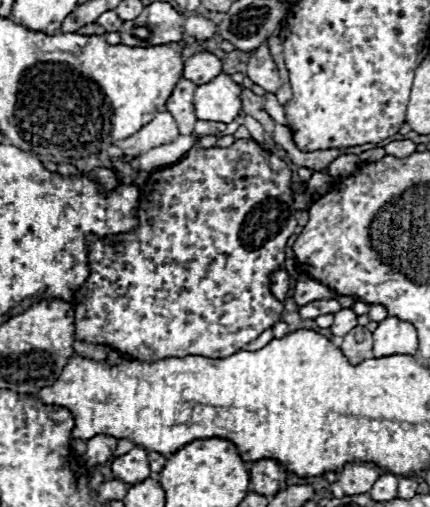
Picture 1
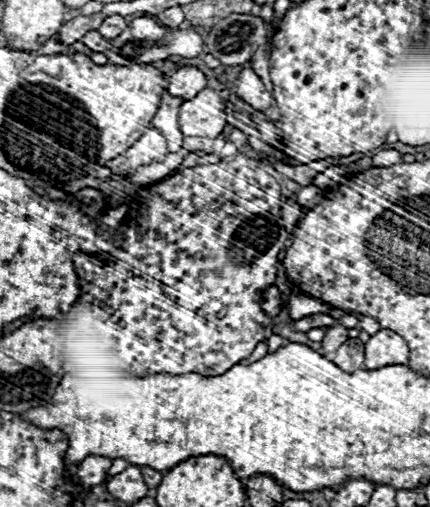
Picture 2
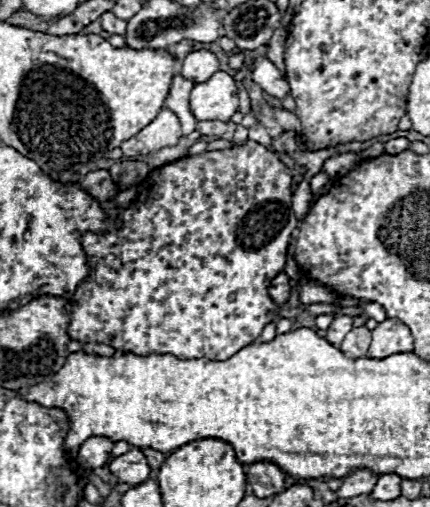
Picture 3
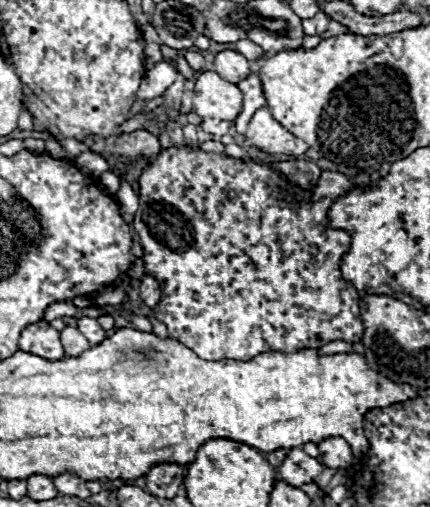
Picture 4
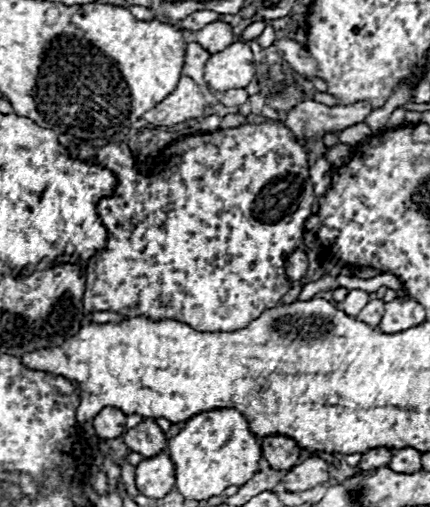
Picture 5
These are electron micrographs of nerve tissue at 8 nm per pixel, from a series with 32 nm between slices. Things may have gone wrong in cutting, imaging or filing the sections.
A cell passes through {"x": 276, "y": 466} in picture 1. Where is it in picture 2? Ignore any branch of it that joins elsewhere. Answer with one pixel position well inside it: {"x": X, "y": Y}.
{"x": 264, "y": 493}

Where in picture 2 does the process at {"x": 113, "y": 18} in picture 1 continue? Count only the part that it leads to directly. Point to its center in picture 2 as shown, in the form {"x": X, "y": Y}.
{"x": 97, "y": 43}

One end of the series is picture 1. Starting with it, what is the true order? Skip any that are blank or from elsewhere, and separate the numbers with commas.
1, 2, 3, 4, 5

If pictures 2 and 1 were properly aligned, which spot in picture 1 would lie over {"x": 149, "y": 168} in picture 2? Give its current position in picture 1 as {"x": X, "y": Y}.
{"x": 161, "y": 150}

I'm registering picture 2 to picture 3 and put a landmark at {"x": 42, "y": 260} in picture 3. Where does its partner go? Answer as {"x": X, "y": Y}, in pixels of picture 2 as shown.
{"x": 33, "y": 281}

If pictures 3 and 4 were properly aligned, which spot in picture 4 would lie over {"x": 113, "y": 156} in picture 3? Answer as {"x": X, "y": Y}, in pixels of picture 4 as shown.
{"x": 316, "y": 156}

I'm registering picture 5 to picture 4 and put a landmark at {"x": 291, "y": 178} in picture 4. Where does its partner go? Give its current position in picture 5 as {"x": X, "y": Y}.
{"x": 157, "y": 148}

